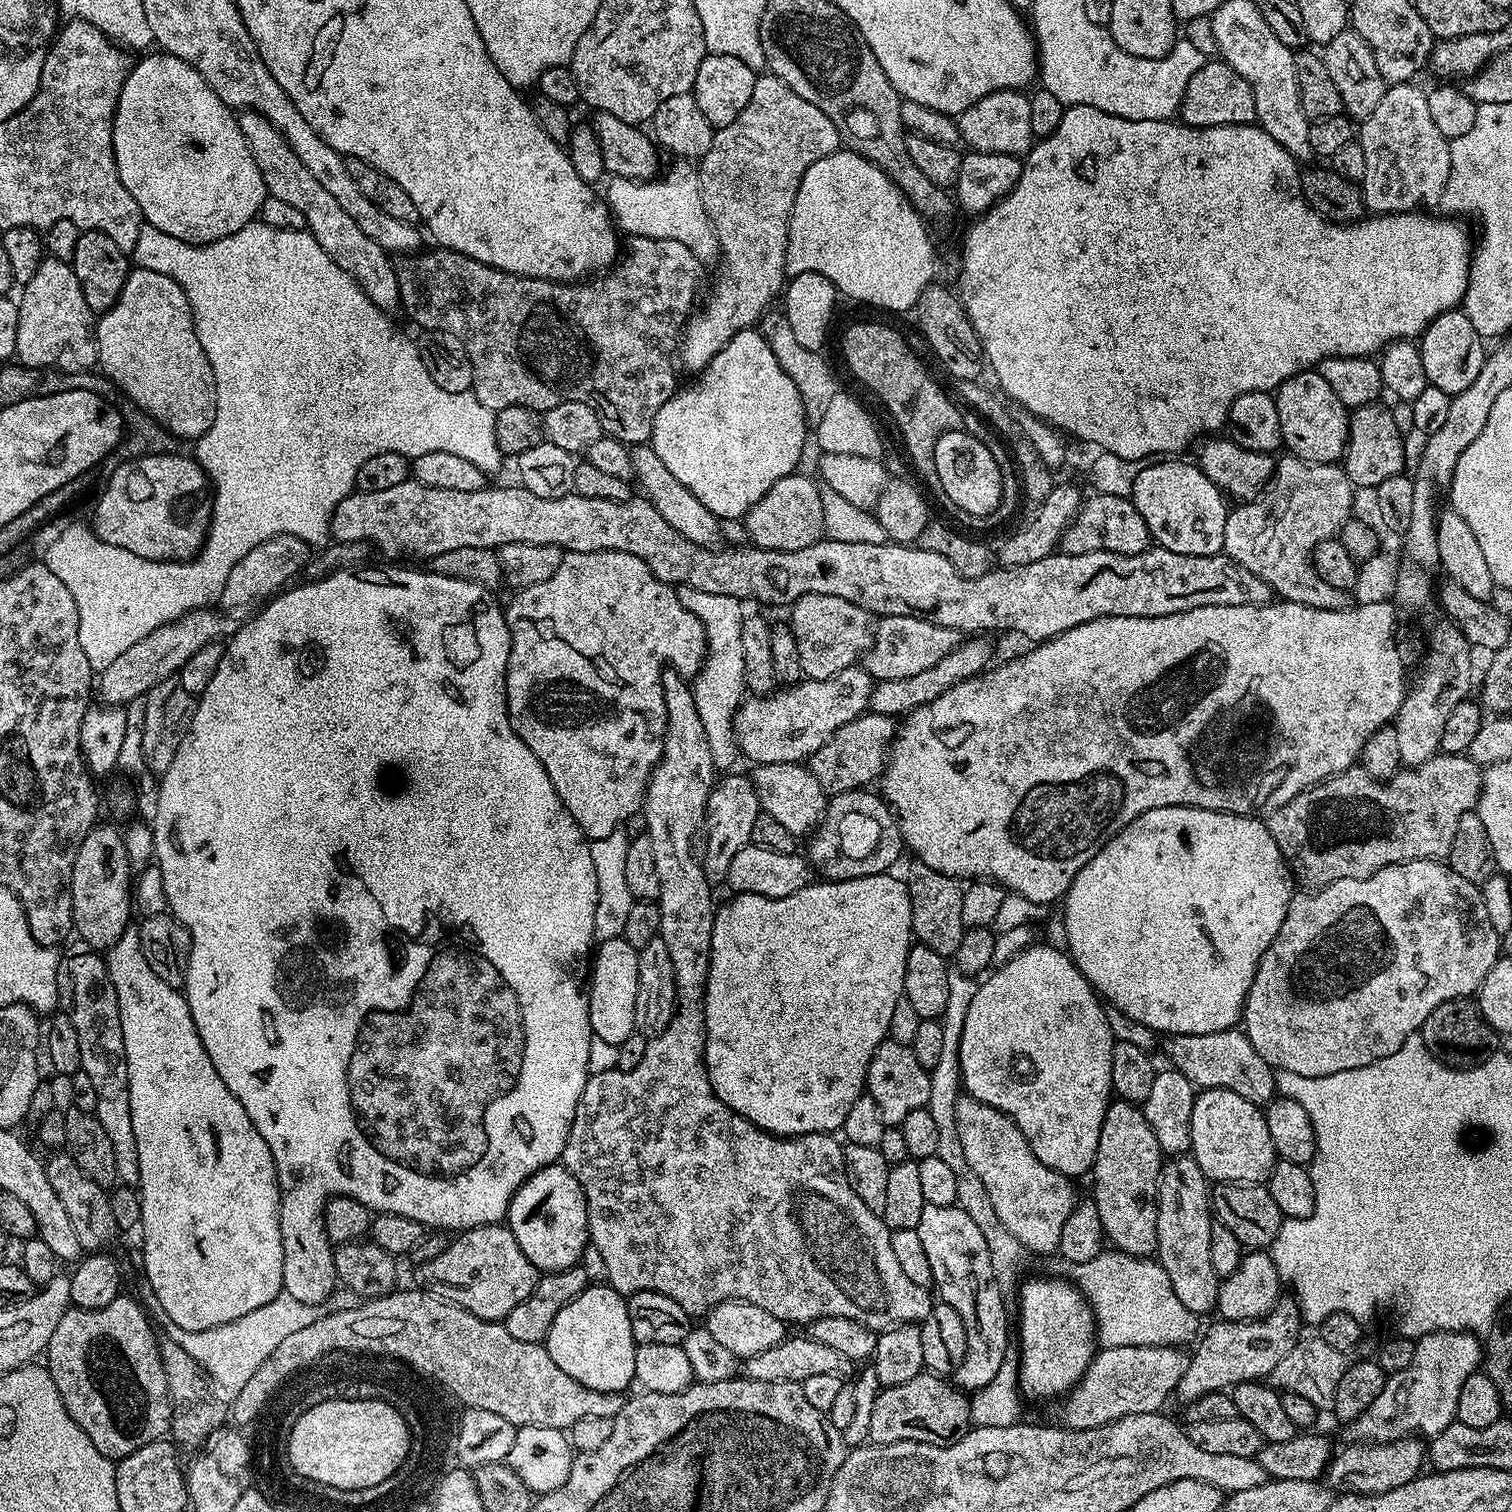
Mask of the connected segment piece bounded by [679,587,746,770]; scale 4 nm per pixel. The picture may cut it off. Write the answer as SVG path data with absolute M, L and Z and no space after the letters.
M681 587L680 601L690 614L702 622L708 639L708 653L704 656L704 665L700 667L690 687L694 694L694 706L698 706L698 718L702 718L702 728L706 731L710 744L711 757L718 770L728 770L740 754L736 745L733 722L736 711L746 696L744 675L742 674L742 622L746 615L741 601L726 594L706 594L702 590Z

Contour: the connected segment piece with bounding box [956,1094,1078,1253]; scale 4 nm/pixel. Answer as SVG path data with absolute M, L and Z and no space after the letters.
M964 1094L956 1101L956 1120L958 1138L961 1140L966 1162L970 1164L970 1168L977 1174L982 1186L986 1188L991 1205L994 1206L996 1215L1001 1219L1002 1226L1006 1226L1022 1248L1029 1253L1030 1251L1055 1253L1060 1247L1062 1226L1066 1223L1066 1218L1070 1218L1070 1214L1076 1209L1078 1203L1076 1188L1072 1185L1075 1183L1062 1173L1050 1170L1042 1162L1038 1162L1022 1130L1018 1130L1016 1123L1006 1114Z

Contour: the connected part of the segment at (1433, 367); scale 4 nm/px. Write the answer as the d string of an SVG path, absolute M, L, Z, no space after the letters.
M1462 310L1443 312L1441 316L1436 316L1434 322L1430 322L1430 326L1420 333L1418 343L1422 370L1426 370L1428 383L1438 386L1438 390L1446 390L1448 396L1453 397L1466 390L1466 386L1478 378L1484 365L1485 341L1474 330L1474 326L1470 326L1470 318Z

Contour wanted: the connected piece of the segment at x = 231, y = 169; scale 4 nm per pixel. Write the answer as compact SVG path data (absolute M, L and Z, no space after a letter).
M163 50L153 51L151 54L144 54L140 61L133 63L128 70L128 77L122 87L120 87L120 97L116 103L116 113L112 119L112 149L114 150L114 162L118 170L118 178L126 190L130 190L134 202L138 202L140 212L144 215L147 224L162 230L162 234L174 234L174 238L182 238L182 242L187 244L209 244L218 238L226 238L242 226L253 223L259 217L260 208L264 205L266 189L264 179L258 170L258 162L254 162L254 154L246 142L246 138L240 129L240 121L237 113L226 107L214 94L214 90L182 58L174 58Z

